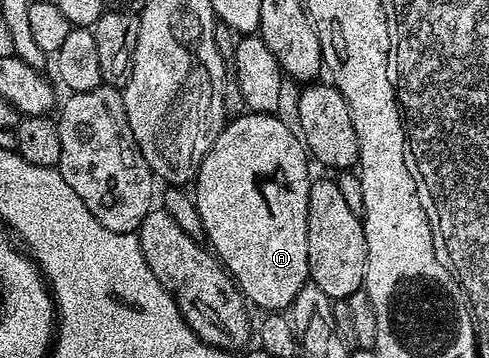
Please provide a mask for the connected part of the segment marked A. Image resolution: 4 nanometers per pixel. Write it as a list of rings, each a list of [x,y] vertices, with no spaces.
[[[245,112],[238,118],[225,121],[220,129],[220,135],[214,140],[210,152],[202,160],[194,179],[194,197],[198,216],[202,220],[204,229],[204,238],[213,254],[220,260],[220,265],[231,274],[232,279],[236,281],[241,294],[253,307],[261,306],[264,312],[284,312],[292,305],[292,301],[298,296],[302,287],[309,285],[310,275],[308,273],[308,193],[312,187],[310,177],[308,178],[309,155],[306,153],[306,147],[298,137],[297,131],[292,130],[276,114],[253,114]]]

